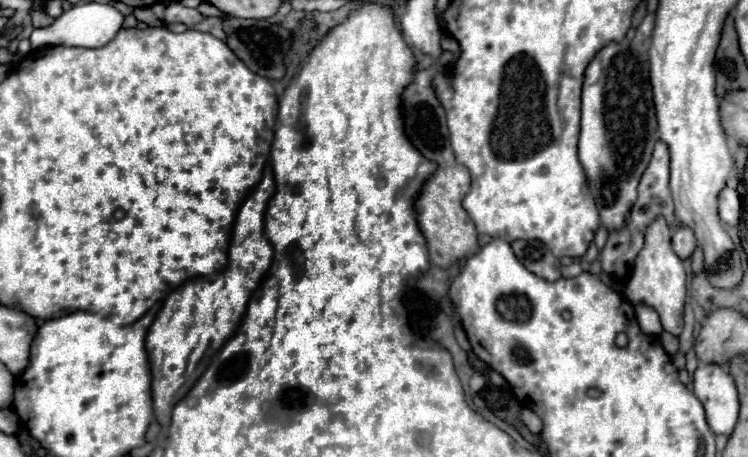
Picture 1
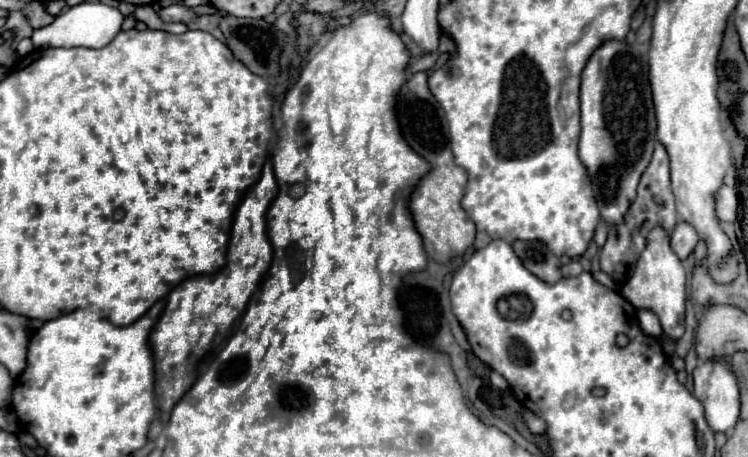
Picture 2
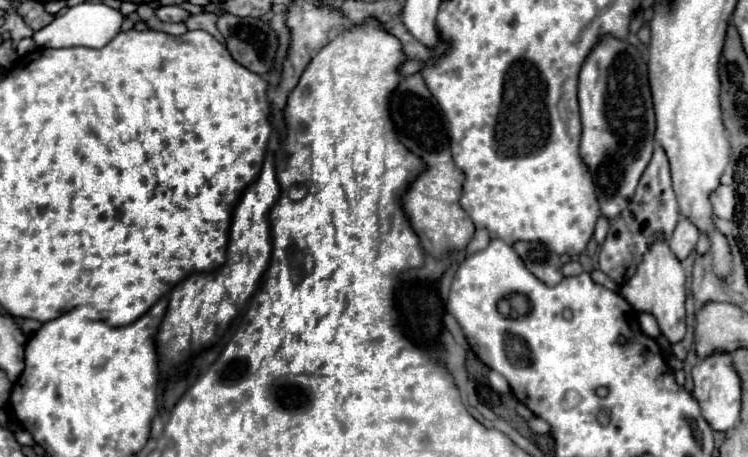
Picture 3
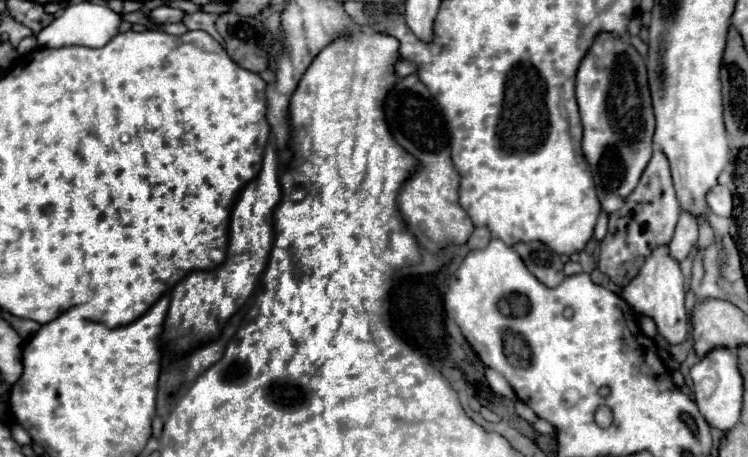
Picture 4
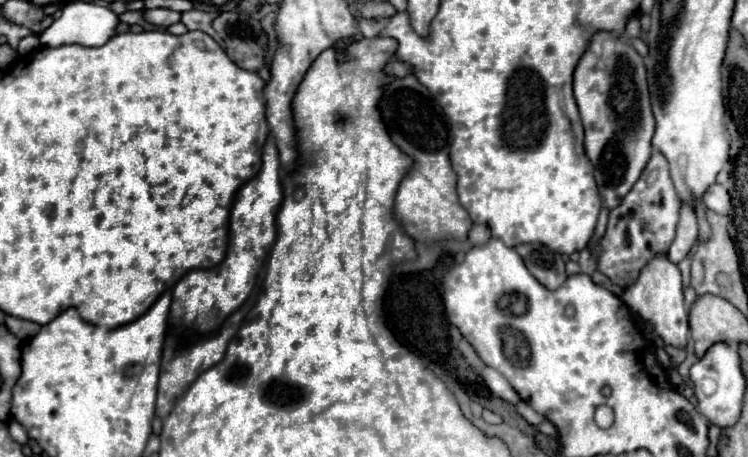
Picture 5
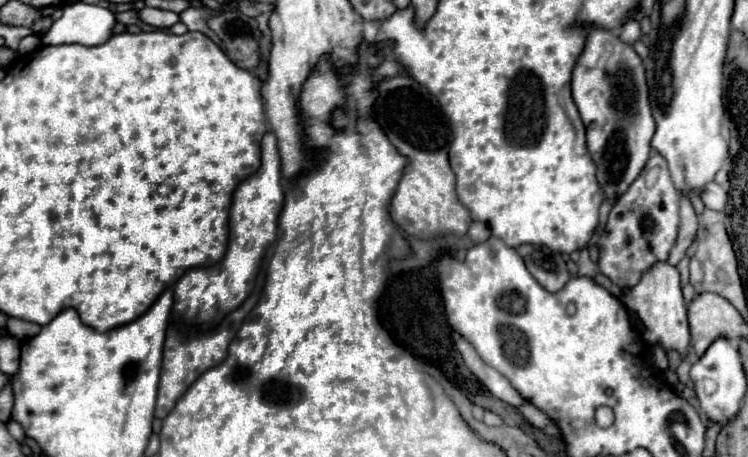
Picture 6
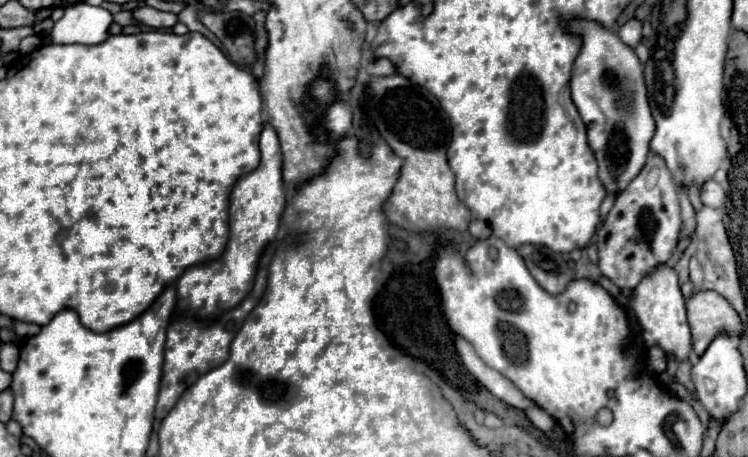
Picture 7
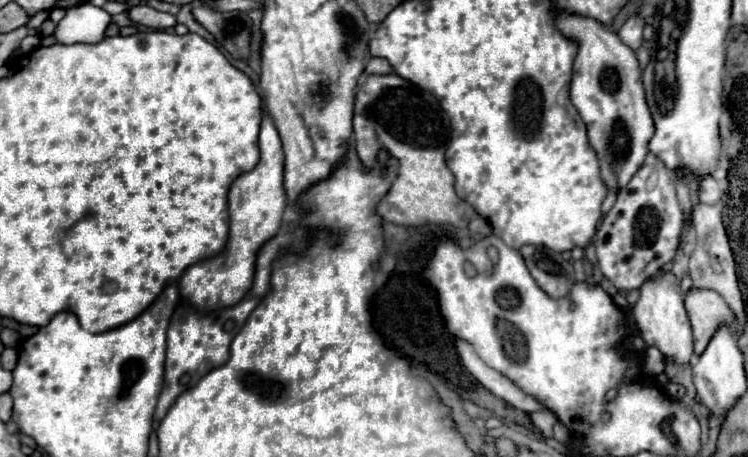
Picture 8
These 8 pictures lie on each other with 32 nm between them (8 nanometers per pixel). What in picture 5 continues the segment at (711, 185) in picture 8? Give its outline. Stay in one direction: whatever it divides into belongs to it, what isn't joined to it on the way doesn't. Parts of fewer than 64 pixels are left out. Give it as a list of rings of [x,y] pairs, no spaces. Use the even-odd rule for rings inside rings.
[[[712,184],[708,188],[708,192],[704,192],[702,202],[706,204],[708,210],[714,210],[718,214],[728,214],[728,210],[730,210],[730,194],[720,184]]]

